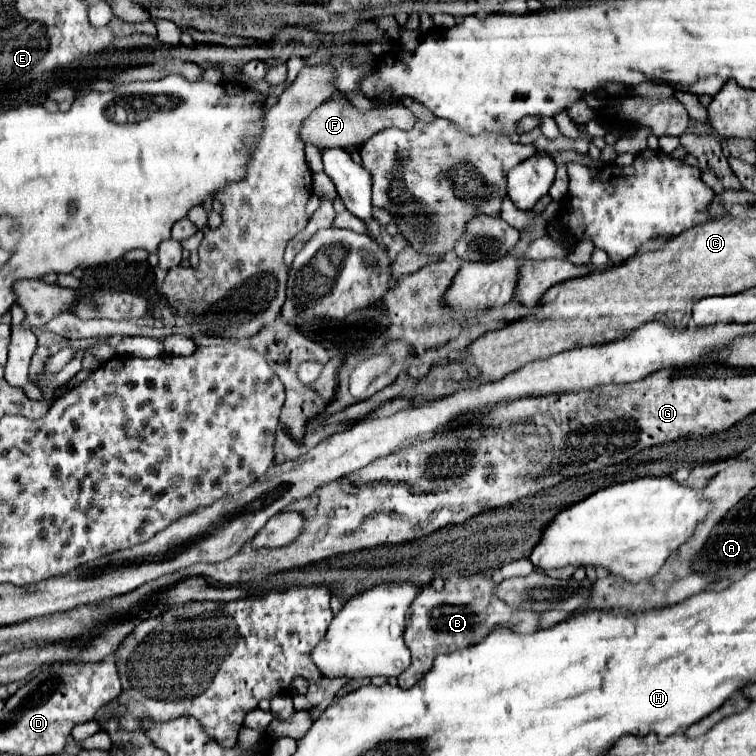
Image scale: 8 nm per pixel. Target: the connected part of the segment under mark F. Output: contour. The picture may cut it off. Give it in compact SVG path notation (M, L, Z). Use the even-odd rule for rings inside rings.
M336 93L332 99L324 101L304 119L302 129L300 129L300 139L304 143L312 143L318 149L362 145L362 143L366 143L366 139L370 139L370 135L374 135L386 127L412 127L414 121L416 121L416 117L400 101L381 105L370 111L362 111L362 109L356 109L344 95Z

